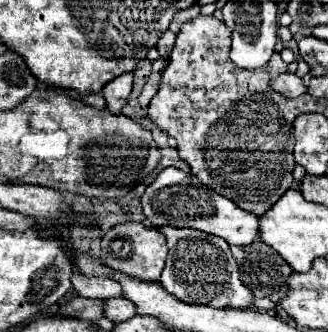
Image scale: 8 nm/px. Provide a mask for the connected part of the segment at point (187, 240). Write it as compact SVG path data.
M160 226L160 232L168 240L168 260L162 272L162 286L166 292L186 304L208 304L212 308L252 308L252 292L240 282L236 260L230 254L226 240L208 236L206 232L192 228Z

